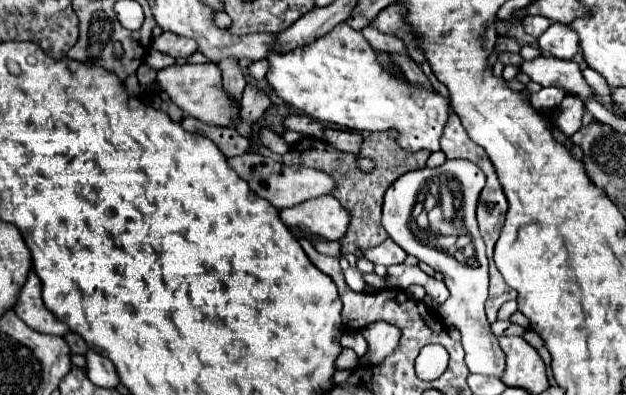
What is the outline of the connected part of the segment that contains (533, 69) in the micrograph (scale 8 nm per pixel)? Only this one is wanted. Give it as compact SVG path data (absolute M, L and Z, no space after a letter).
M536 57L532 61L522 61L520 71L526 73L532 81L540 83L542 87L560 87L568 95L576 95L580 99L592 97L592 89L584 81L580 67L574 61L554 59L554 57Z

